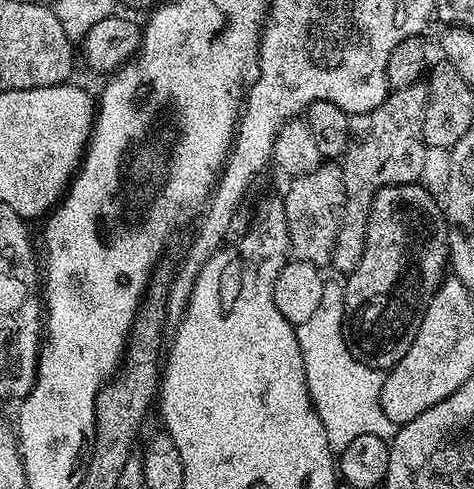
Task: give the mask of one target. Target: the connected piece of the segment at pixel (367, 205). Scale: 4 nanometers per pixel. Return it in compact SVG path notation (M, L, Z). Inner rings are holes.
M421 80L410 84L410 88L391 91L388 99L378 104L378 108L350 117L348 148L342 155L346 204L330 263L331 269L336 269L340 276L352 274L358 264L362 264L366 249L366 224L376 193L387 186L419 183L423 179L420 177L424 174L424 165L430 154L422 132L427 99L428 83Z

